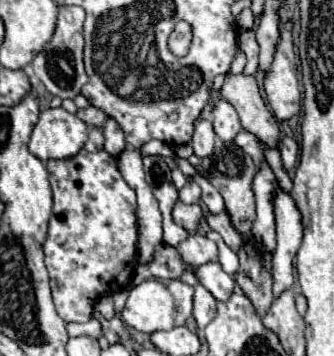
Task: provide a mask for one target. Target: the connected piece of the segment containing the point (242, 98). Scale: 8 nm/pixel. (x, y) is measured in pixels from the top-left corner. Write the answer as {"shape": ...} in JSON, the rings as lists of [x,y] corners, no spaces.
{"shape":[[[227,73],[221,87],[221,97],[235,107],[245,131],[259,135],[259,139],[263,139],[269,147],[277,147],[279,123],[265,107],[257,79],[253,75]]]}

